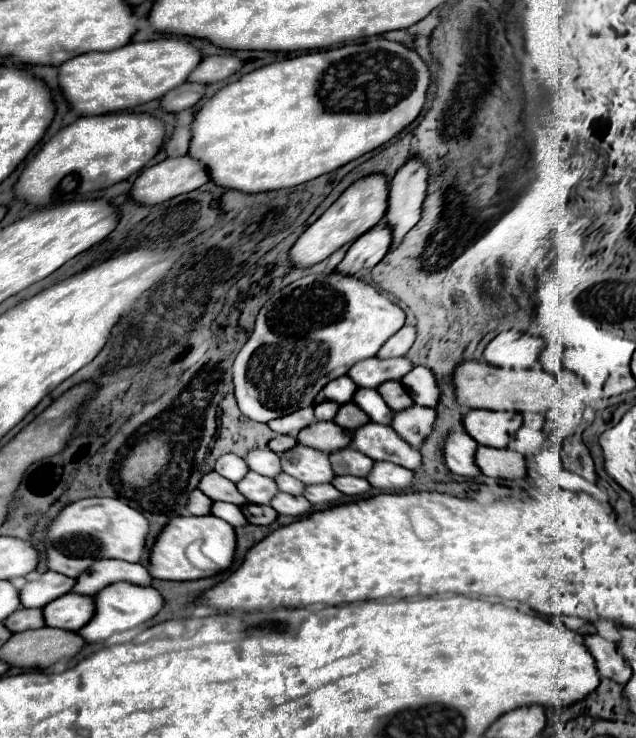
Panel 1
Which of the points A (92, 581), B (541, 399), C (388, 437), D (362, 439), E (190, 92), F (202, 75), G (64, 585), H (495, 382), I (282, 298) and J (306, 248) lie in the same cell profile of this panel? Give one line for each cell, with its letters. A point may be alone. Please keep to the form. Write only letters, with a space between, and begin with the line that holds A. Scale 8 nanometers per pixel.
A
B H
C D
E
F
G
I
J

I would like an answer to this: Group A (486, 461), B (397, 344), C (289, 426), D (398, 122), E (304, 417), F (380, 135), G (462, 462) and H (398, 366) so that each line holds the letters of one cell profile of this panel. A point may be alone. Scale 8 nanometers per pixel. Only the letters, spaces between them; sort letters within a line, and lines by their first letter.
A
B
C E
D F
G
H

